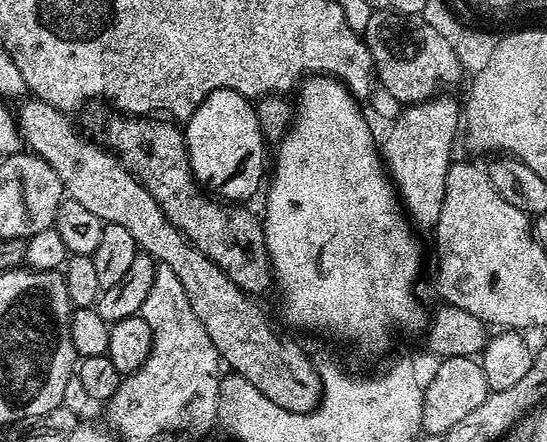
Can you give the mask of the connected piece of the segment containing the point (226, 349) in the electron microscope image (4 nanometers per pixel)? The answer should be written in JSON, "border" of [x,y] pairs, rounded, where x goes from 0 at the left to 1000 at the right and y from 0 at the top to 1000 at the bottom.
{"border":[[[60,219],[49,222],[40,244],[31,244],[29,276],[33,281],[33,303],[38,321],[48,324],[57,344],[71,351],[95,382],[102,382],[102,400],[110,400],[113,430],[132,455],[141,455],[154,464],[154,473],[165,475],[174,491],[183,491],[188,507],[221,509],[241,527],[241,536],[250,545],[254,561],[276,586],[287,590],[294,602],[311,604],[322,627],[336,645],[336,663],[344,663],[344,690],[351,690],[351,708],[366,717],[366,735],[373,735],[373,747],[380,762],[388,762],[388,781],[395,781],[399,810],[408,824],[413,821],[426,846],[446,853],[490,898],[503,916],[512,916],[512,925],[527,925],[527,934],[563,934],[581,921],[589,905],[589,857],[583,855],[578,821],[559,805],[559,794],[543,776],[530,767],[525,776],[516,776],[512,760],[501,751],[501,740],[494,733],[494,722],[470,695],[466,679],[452,661],[442,658],[426,636],[408,618],[399,602],[366,563],[358,563],[333,532],[331,523],[320,518],[314,500],[300,491],[300,473],[263,428],[263,419],[249,398],[221,369],[203,342],[194,339],[192,330],[170,324],[165,314],[155,314],[146,299],[135,290],[135,278],[128,271],[130,262],[106,242],[88,238],[80,229]]]}

